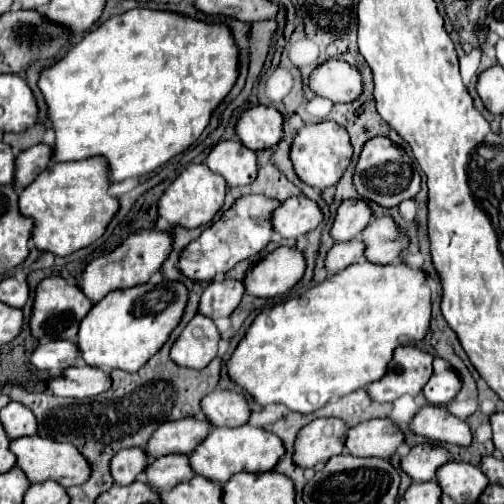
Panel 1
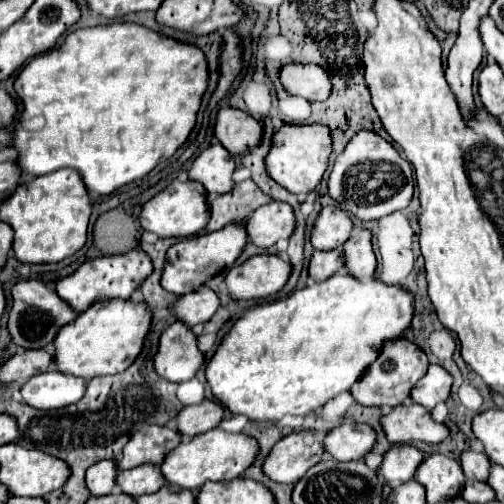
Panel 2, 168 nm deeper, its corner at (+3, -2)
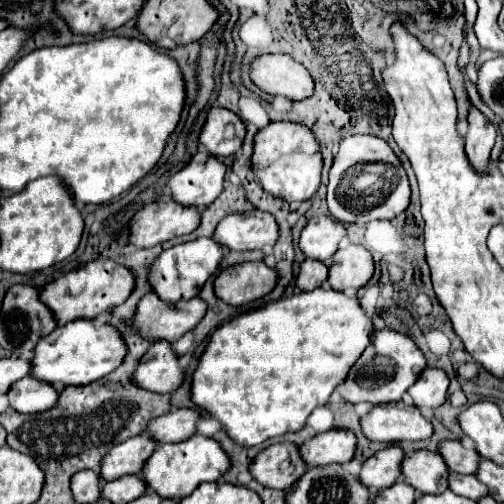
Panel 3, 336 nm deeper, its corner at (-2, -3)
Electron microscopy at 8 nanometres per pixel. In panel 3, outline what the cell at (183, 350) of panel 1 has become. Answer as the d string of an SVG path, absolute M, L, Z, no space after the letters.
M156 341L136 367L134 381L154 393L176 391L184 381L184 369L178 359L180 355L172 349L172 343Z

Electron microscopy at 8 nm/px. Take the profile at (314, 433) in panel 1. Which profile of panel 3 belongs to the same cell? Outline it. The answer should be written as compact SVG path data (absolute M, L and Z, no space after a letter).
M288 441L266 447L250 465L254 479L266 487L282 491L288 491L304 471L306 463L300 455L300 447Z

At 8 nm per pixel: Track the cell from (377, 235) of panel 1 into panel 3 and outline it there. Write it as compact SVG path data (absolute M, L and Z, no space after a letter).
M348 245L346 249L336 251L330 261L328 283L336 291L360 289L374 275L374 261L370 251L364 245Z

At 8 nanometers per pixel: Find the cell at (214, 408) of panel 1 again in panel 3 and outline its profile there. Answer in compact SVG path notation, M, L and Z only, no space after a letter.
M172 409L168 415L150 421L146 433L158 443L180 443L196 433L200 413L196 409Z

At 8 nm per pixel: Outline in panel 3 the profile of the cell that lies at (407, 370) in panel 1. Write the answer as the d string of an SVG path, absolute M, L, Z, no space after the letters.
M392 329L376 331L376 335L372 337L372 349L374 349L374 357L366 359L362 367L358 359L348 379L338 387L338 393L342 395L342 399L350 403L368 401L372 405L380 405L380 403L400 401L426 367L424 353L416 347L416 343L410 337L406 337L404 333L396 333Z

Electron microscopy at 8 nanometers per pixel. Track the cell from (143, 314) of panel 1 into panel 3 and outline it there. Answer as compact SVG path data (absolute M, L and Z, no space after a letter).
M76 319L64 327L56 327L36 345L36 357L32 361L32 377L44 379L52 385L88 385L96 379L102 379L120 363L124 363L126 341L122 333L110 323L96 325L90 319Z

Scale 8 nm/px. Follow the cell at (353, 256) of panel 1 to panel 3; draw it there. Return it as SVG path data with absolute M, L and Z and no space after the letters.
M306 259L300 265L300 273L296 277L296 285L304 291L312 291L316 287L322 287L328 281L328 265L320 263L316 259Z

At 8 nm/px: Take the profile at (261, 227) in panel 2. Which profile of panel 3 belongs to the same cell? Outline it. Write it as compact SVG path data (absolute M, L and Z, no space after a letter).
M246 211L224 217L214 233L222 245L230 251L250 251L262 247L274 247L278 239L278 223L274 215L266 211Z

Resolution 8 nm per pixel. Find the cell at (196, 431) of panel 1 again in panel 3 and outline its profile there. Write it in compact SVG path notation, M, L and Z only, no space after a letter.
M148 433L136 435L112 447L102 459L102 469L100 469L102 481L114 481L122 475L140 473L140 467L144 467L144 459L148 459L148 455L156 451L156 447L158 443Z

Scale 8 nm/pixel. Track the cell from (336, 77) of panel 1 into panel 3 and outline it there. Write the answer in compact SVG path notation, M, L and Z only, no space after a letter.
M262 55L262 57L258 57L252 63L250 77L262 91L266 91L270 95L282 95L282 97L288 97L294 101L300 101L300 99L314 95L312 75L308 73L308 69L302 63L294 61L290 55Z

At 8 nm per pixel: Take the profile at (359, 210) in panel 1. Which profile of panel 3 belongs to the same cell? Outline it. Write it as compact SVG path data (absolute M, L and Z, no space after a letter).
M318 215L308 221L300 235L300 249L306 257L328 261L336 249L340 239L346 235L344 223L332 219L330 215Z

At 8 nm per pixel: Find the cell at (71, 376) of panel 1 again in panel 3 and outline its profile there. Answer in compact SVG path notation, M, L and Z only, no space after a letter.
M24 377L12 385L8 391L10 405L20 413L40 413L48 407L56 407L56 399L60 399L60 389L50 383Z

